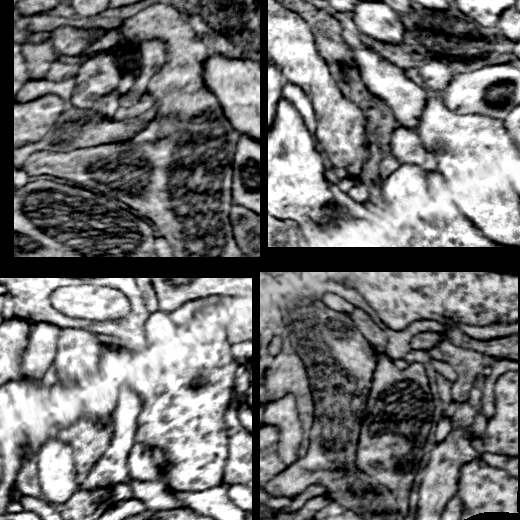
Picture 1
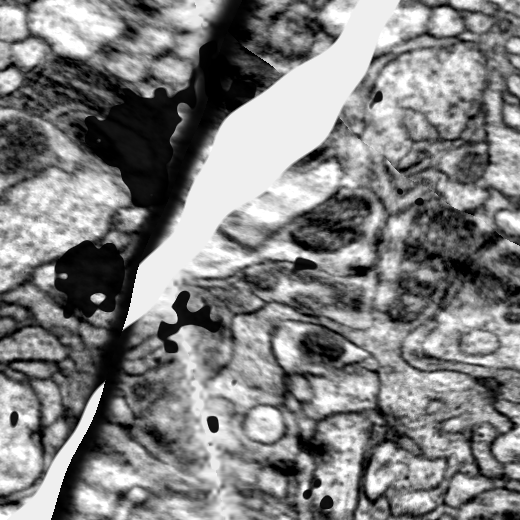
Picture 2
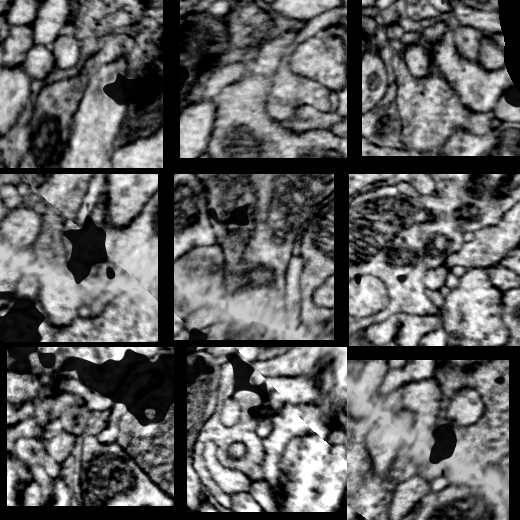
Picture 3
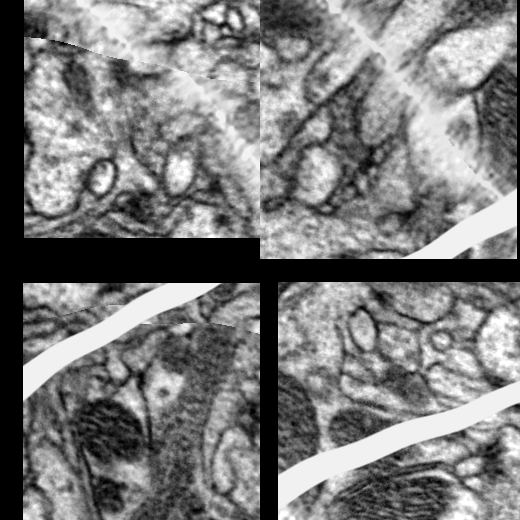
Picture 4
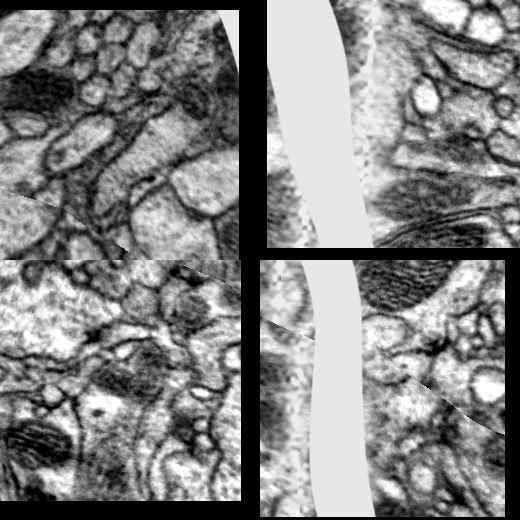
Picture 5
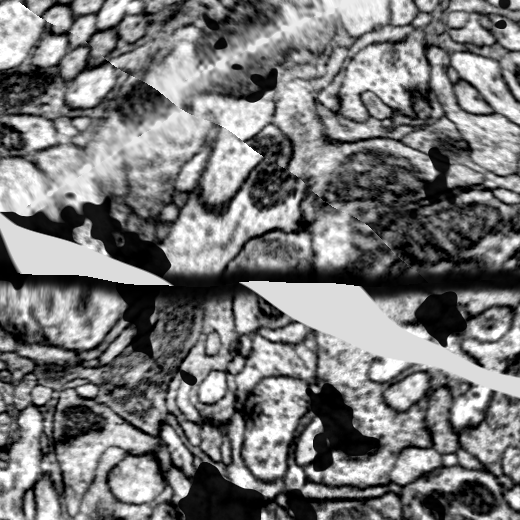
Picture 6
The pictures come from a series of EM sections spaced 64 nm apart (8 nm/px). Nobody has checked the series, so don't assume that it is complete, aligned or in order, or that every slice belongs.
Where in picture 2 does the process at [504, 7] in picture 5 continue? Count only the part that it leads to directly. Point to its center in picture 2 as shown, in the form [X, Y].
[481, 24]

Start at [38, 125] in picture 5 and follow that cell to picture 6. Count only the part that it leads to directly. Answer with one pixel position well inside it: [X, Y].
[62, 125]

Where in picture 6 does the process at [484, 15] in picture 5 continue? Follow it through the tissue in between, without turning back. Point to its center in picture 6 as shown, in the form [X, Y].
[402, 11]

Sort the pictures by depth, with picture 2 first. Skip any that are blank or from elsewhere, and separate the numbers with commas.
2, 6, 3, 1, 4, 5

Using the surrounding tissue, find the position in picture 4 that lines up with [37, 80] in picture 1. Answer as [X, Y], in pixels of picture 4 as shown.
[461, 348]

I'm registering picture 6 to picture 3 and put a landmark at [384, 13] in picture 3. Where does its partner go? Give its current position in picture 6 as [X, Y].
[426, 32]

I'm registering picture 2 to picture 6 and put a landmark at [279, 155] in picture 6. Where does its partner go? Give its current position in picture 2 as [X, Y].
[356, 219]

